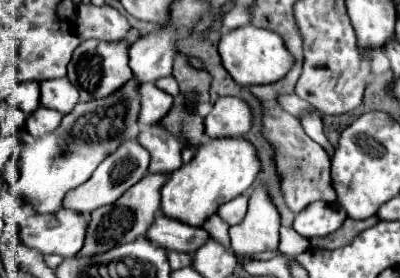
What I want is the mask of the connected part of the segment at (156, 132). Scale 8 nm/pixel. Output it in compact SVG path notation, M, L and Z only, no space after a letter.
M153 124L145 132L139 132L137 140L145 144L153 156L153 164L149 166L151 172L169 174L181 166L181 152L187 148L187 144L165 128Z

